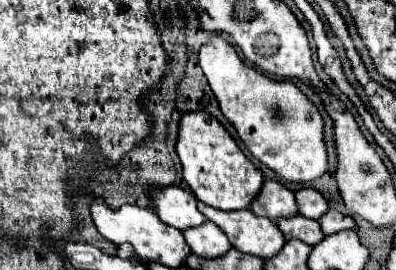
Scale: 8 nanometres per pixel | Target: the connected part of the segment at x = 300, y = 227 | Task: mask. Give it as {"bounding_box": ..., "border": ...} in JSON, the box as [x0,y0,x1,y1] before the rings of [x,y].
{"bounding_box":[276,215,324,247],"border":[[[294,215],[294,217],[288,217],[288,219],[278,219],[276,225],[282,231],[284,239],[300,239],[300,241],[312,245],[312,247],[324,239],[320,223],[314,221],[314,219],[306,219],[302,215]]]}

